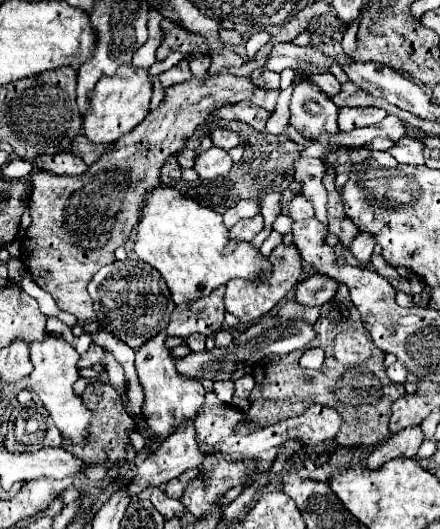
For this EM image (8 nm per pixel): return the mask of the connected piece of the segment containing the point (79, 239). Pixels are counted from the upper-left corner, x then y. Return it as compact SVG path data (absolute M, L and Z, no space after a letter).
M223 73L205 75L203 79L193 77L185 83L165 89L165 97L159 103L159 107L153 109L143 119L143 123L139 123L139 127L123 135L123 139L115 143L113 151L103 153L99 161L95 161L83 175L61 177L61 175L51 175L49 171L33 171L31 173L33 191L31 191L31 201L29 201L31 225L25 231L25 239L21 243L21 255L19 255L31 279L55 299L61 311L73 313L79 319L79 325L83 327L83 331L93 333L97 329L97 315L93 311L93 299L87 293L87 283L93 279L99 267L115 261L115 249L129 239L133 227L139 221L139 201L151 187L159 185L161 167L183 149L183 145L193 135L197 125L201 125L213 109L219 109L227 103L251 101L271 113L275 109L277 95L279 91L263 91L255 87L249 77L241 79L241 77L223 75Z

